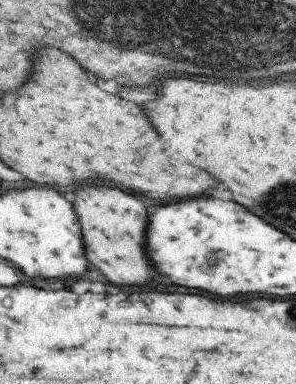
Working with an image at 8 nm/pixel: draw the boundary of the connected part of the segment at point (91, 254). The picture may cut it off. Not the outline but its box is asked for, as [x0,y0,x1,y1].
[74,186,156,288]

